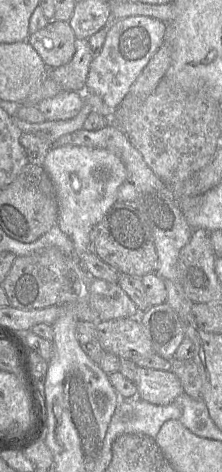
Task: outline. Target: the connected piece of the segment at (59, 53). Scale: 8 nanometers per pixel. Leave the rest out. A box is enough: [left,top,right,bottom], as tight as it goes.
[27,19,76,68]

